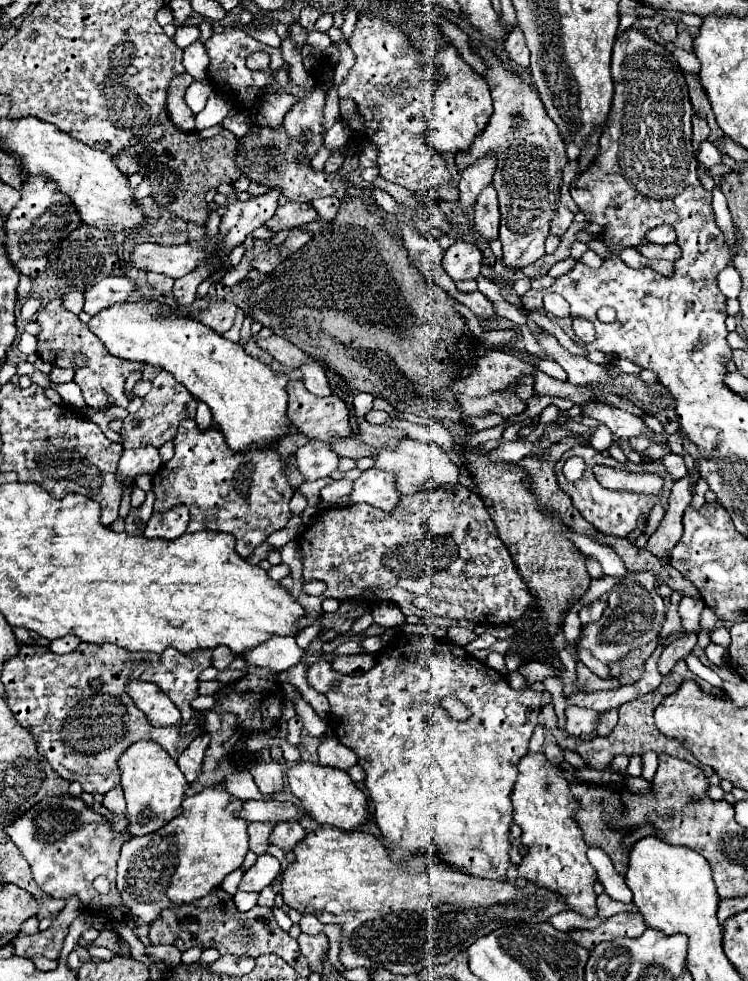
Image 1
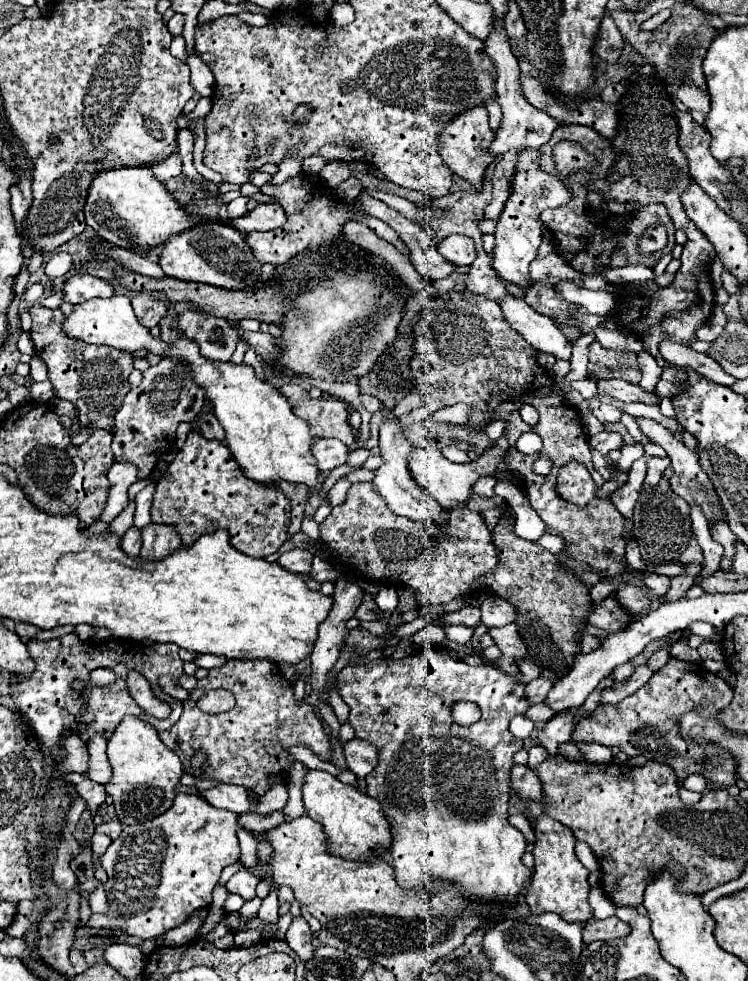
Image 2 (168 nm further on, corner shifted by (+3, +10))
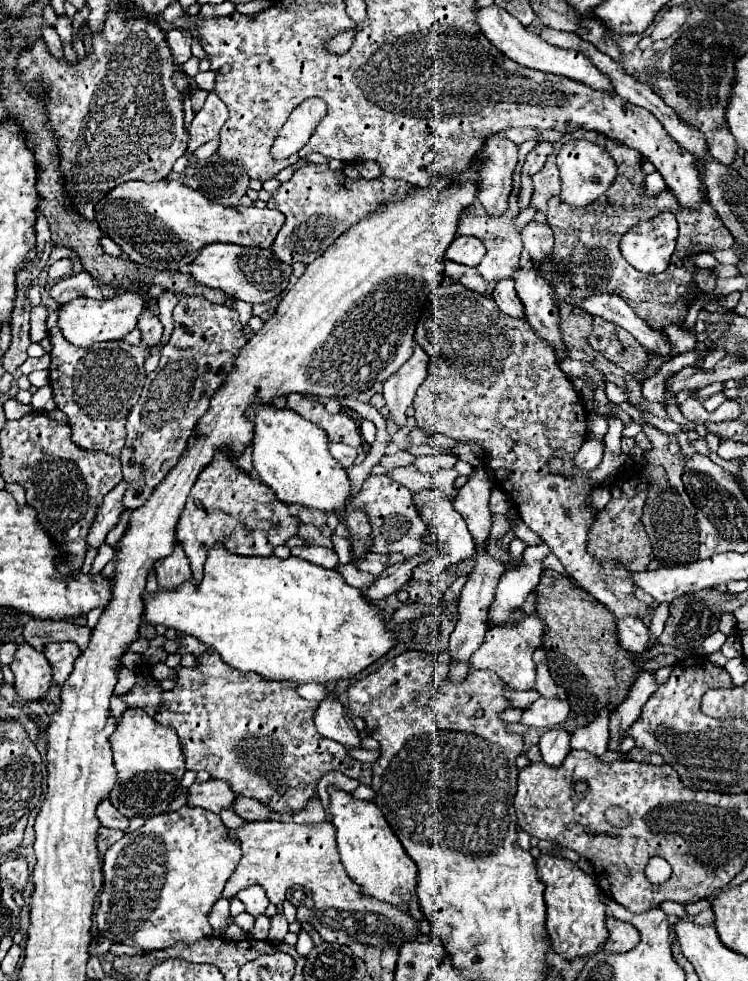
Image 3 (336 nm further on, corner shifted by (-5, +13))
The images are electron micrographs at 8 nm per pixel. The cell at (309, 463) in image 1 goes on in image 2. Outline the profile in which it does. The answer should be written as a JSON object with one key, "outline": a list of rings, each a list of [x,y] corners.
{"outline":[[[314,439],[312,455],[316,457],[318,467],[322,471],[328,471],[346,463],[348,447],[338,439]]]}

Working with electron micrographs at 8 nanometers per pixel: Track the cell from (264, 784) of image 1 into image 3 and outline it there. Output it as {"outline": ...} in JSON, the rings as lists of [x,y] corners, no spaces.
{"outline":[[[274,914],[272,918],[270,918],[270,932],[268,932],[268,942],[270,944],[280,944],[282,940],[284,940],[284,936],[286,936],[286,932],[288,932],[288,920],[286,920],[286,916],[284,914]]]}

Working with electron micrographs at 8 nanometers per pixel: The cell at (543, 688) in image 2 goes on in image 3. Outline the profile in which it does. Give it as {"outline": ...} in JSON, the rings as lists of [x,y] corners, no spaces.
{"outline":[[[532,688],[532,690],[528,690],[528,692],[514,692],[514,690],[506,690],[506,698],[512,702],[512,706],[514,708],[528,708],[528,706],[532,706],[538,698],[540,698],[540,694]]]}

